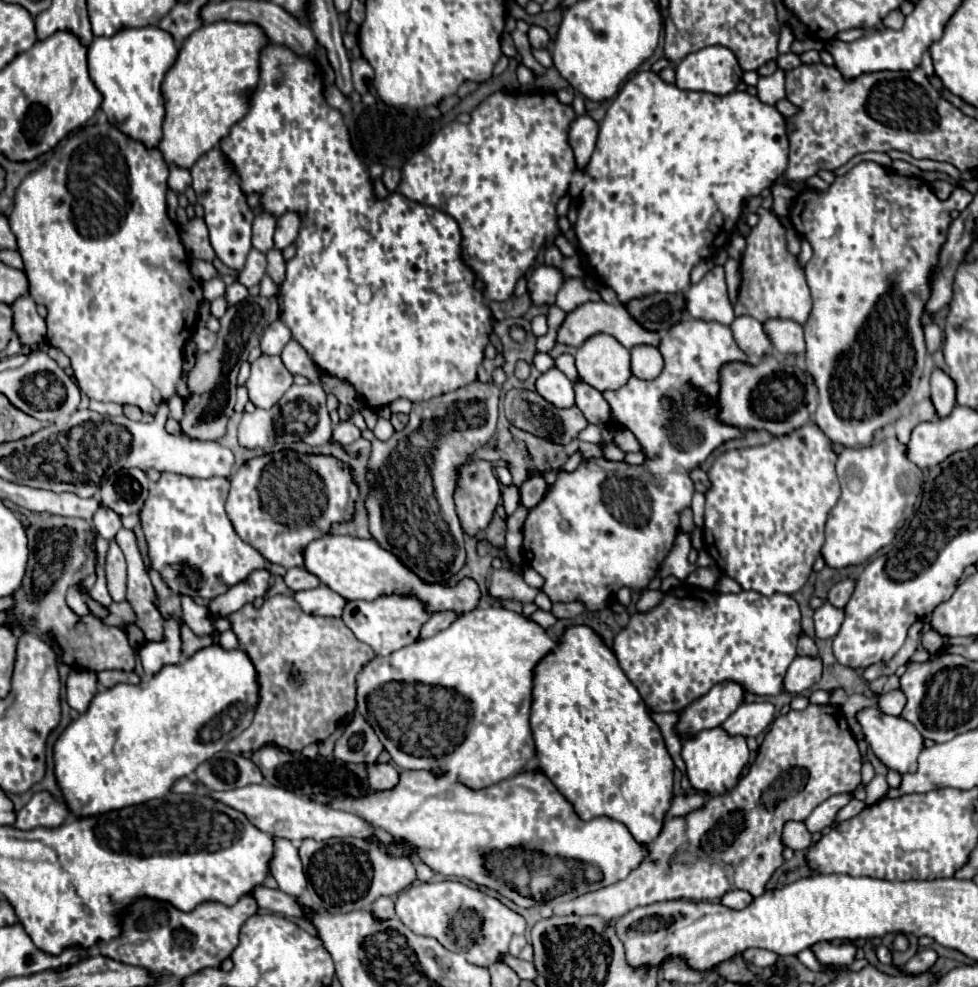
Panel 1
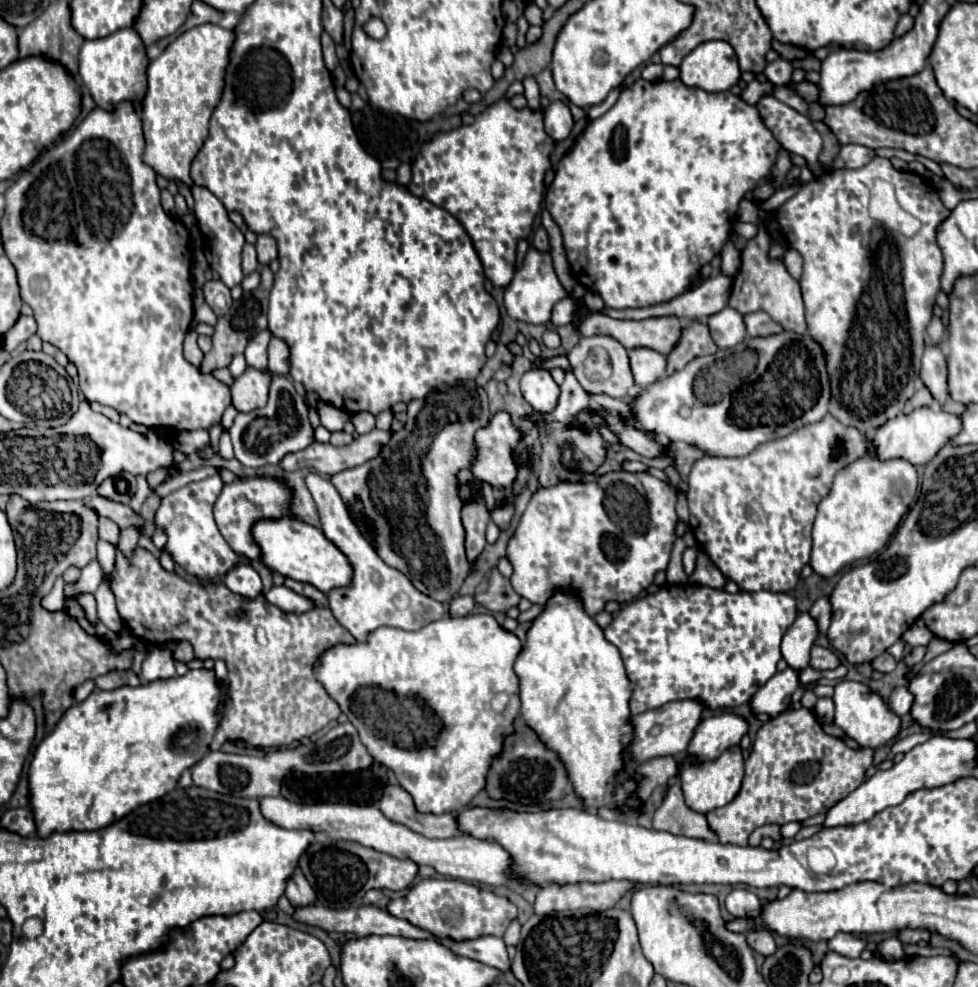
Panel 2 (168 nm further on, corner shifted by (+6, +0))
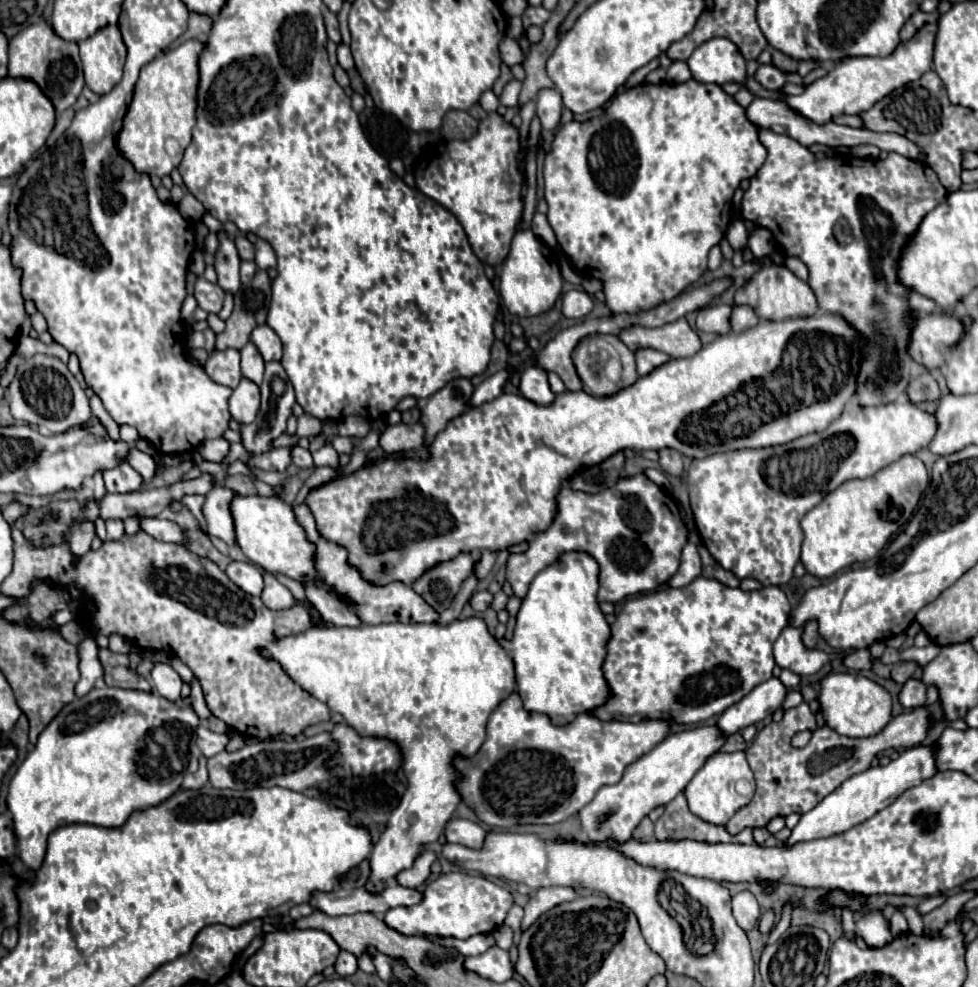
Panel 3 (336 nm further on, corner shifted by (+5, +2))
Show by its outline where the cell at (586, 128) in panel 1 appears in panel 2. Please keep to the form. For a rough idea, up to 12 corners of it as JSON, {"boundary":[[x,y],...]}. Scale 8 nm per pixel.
{"boundary":[[566,103],[544,107],[544,129],[564,141],[574,127]]}

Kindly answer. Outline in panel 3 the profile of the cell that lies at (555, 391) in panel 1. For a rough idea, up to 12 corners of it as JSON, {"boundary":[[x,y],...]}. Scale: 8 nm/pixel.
{"boundary":[[539,367],[521,373],[519,389],[523,397],[537,405],[551,405],[555,393],[547,373]]}

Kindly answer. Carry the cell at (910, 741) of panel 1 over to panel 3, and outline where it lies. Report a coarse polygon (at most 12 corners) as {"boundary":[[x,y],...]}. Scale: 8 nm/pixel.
{"boundary":[[825,675],[827,727],[873,737],[891,721],[891,695],[863,675]]}

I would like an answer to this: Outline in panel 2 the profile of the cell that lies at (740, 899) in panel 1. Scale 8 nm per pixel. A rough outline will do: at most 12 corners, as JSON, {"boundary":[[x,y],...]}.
{"boundary":[[734,889],[726,909],[734,917],[756,917],[760,899],[748,889]]}

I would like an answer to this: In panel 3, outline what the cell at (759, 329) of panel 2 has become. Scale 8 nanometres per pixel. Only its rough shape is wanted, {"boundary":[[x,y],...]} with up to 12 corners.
{"boundary":[[749,305],[733,307],[731,329],[741,333],[759,323]]}

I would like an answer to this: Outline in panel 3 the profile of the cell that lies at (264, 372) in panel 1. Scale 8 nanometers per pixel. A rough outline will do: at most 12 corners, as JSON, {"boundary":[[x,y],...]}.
{"boundary":[[243,377],[229,399],[229,413],[251,423],[259,409],[259,387]]}

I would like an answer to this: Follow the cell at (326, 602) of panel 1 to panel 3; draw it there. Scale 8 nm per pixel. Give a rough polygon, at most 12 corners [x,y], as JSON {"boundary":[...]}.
{"boundary":[[265,573],[261,599],[273,611],[297,605],[297,599],[271,573]]}

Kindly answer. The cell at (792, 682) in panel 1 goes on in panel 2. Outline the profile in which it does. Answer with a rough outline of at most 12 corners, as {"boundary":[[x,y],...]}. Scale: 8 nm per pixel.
{"boundary":[[798,671],[770,677],[750,699],[750,711],[776,717],[800,687]]}

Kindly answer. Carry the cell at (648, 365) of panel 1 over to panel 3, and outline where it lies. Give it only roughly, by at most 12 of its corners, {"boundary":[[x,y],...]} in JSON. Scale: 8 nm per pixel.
{"boundary":[[657,349],[635,353],[637,373],[643,377],[671,357]]}

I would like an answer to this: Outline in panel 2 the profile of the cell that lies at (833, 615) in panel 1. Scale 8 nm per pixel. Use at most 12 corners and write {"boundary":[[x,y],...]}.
{"boundary":[[800,613],[782,637],[782,657],[802,671],[810,665],[810,649],[818,627]]}

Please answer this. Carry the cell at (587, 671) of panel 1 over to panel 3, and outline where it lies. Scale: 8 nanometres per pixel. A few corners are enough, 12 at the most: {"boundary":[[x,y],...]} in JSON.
{"boundary":[[565,553],[511,641],[527,711],[567,725],[611,697],[599,565]]}

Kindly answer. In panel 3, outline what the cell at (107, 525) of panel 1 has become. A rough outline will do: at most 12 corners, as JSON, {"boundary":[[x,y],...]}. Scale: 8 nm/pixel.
{"boundary":[[109,519],[107,539],[121,539],[125,535],[121,519]]}

